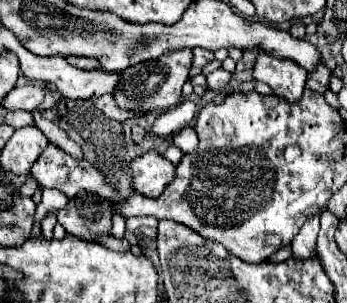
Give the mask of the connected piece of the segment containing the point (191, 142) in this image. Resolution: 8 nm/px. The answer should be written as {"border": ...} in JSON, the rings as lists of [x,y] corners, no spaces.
{"border":[[[191,126],[179,130],[175,136],[173,136],[173,144],[181,150],[181,152],[193,152],[197,148],[197,134]]]}

